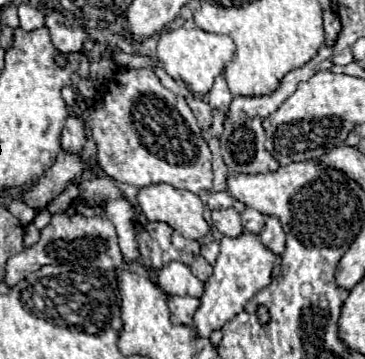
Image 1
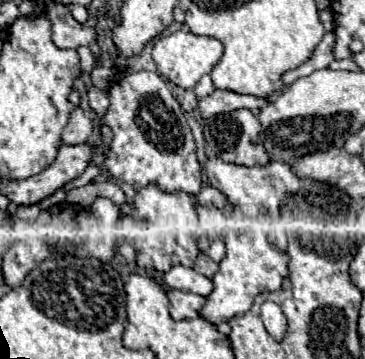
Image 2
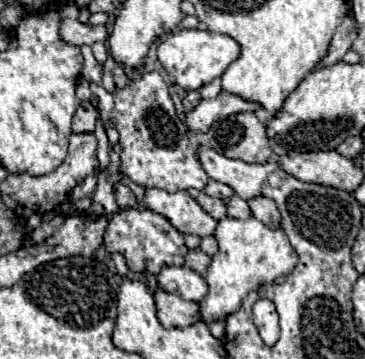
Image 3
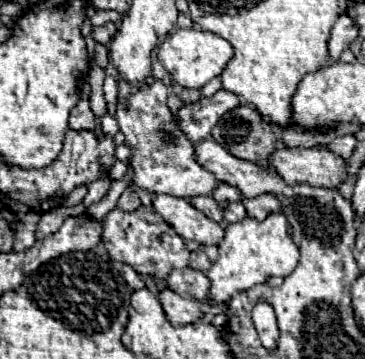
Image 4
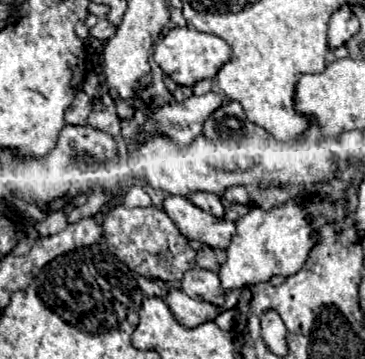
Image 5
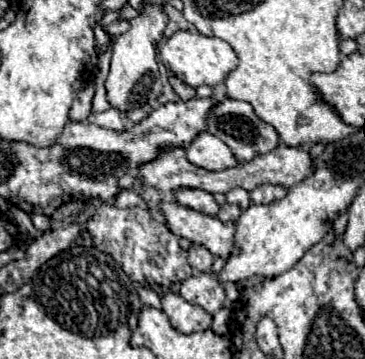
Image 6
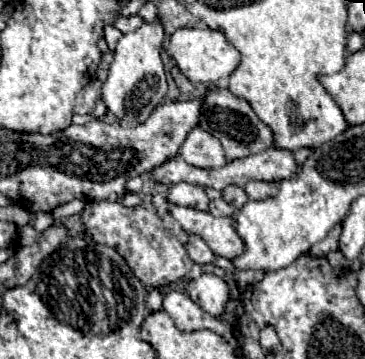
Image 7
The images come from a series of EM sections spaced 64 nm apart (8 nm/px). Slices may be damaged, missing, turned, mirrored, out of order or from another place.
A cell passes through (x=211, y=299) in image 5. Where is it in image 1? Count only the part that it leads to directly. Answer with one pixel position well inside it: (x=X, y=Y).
(x=176, y=279)

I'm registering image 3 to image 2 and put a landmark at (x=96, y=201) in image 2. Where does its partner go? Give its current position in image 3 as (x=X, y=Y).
(x=105, y=202)

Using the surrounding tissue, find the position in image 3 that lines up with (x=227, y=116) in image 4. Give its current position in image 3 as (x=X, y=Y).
(x=223, y=118)

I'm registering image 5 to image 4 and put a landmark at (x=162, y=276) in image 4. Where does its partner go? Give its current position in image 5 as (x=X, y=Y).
(x=168, y=276)

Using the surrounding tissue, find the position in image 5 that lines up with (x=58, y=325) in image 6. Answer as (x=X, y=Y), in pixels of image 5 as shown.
(x=66, y=323)

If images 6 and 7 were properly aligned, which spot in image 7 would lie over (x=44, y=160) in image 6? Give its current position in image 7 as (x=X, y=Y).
(x=48, y=158)

